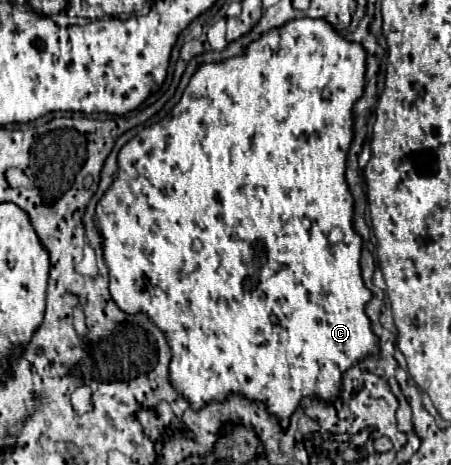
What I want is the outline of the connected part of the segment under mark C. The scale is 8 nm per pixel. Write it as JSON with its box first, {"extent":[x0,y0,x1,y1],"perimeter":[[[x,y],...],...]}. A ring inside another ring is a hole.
{"extent":[96,19,378,429],"perimeter":[[[292,19],[284,27],[264,33],[246,49],[242,57],[200,65],[174,111],[160,123],[142,129],[122,147],[118,155],[118,175],[96,207],[98,229],[104,237],[104,259],[110,269],[110,293],[122,311],[142,311],[166,333],[172,349],[172,385],[190,401],[194,409],[202,409],[212,399],[226,401],[226,397],[236,391],[248,399],[264,401],[268,411],[276,415],[286,429],[288,419],[302,397],[320,395],[326,403],[332,403],[336,397],[336,387],[340,387],[342,371],[358,363],[362,357],[378,353],[378,337],[372,333],[370,319],[364,313],[364,305],[372,299],[372,293],[364,287],[360,275],[362,239],[352,229],[354,199],[344,179],[346,155],[354,137],[352,107],[364,91],[364,71],[366,51],[362,45],[346,41],[324,19]],[[332,227],[340,227],[344,233],[344,239],[336,245],[332,245],[326,237]],[[272,315],[278,321],[272,323]]]}

